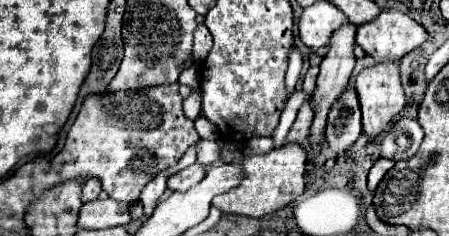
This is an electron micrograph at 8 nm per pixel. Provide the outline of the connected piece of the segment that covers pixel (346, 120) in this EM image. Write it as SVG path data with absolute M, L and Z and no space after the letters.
M345 90L329 112L325 140L333 152L343 154L353 146L359 134L361 134L359 98L355 90Z

